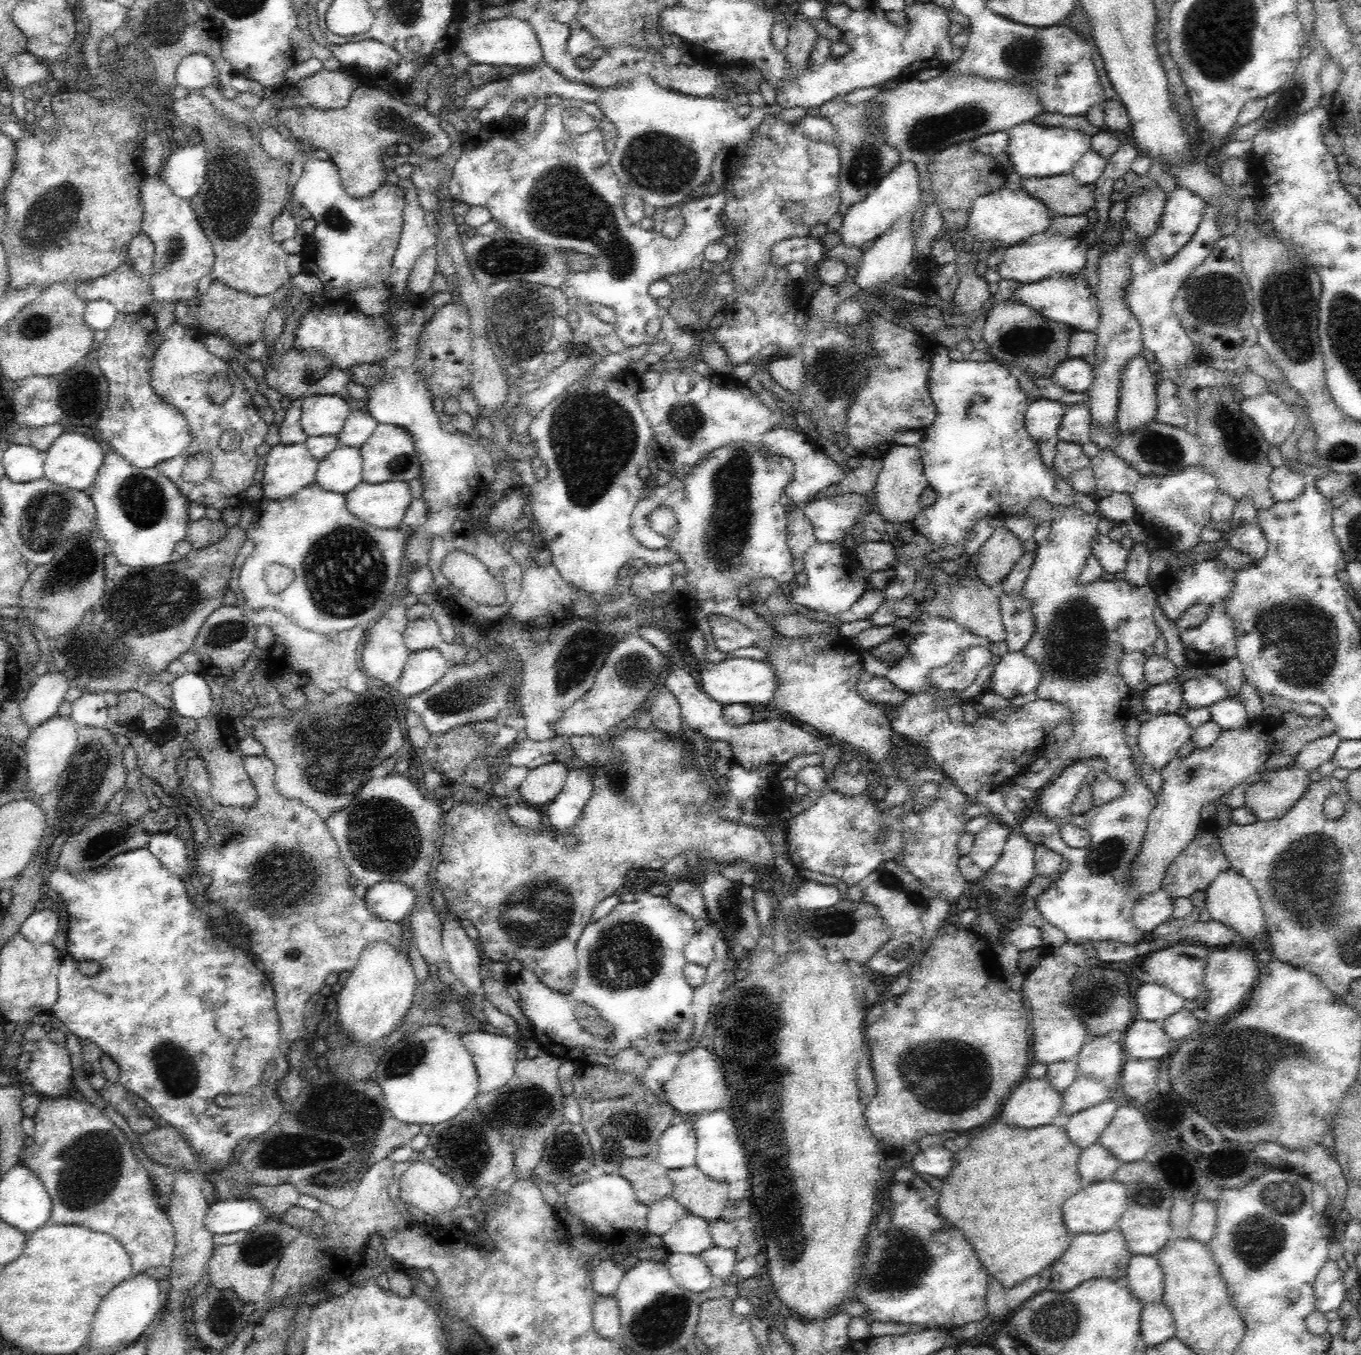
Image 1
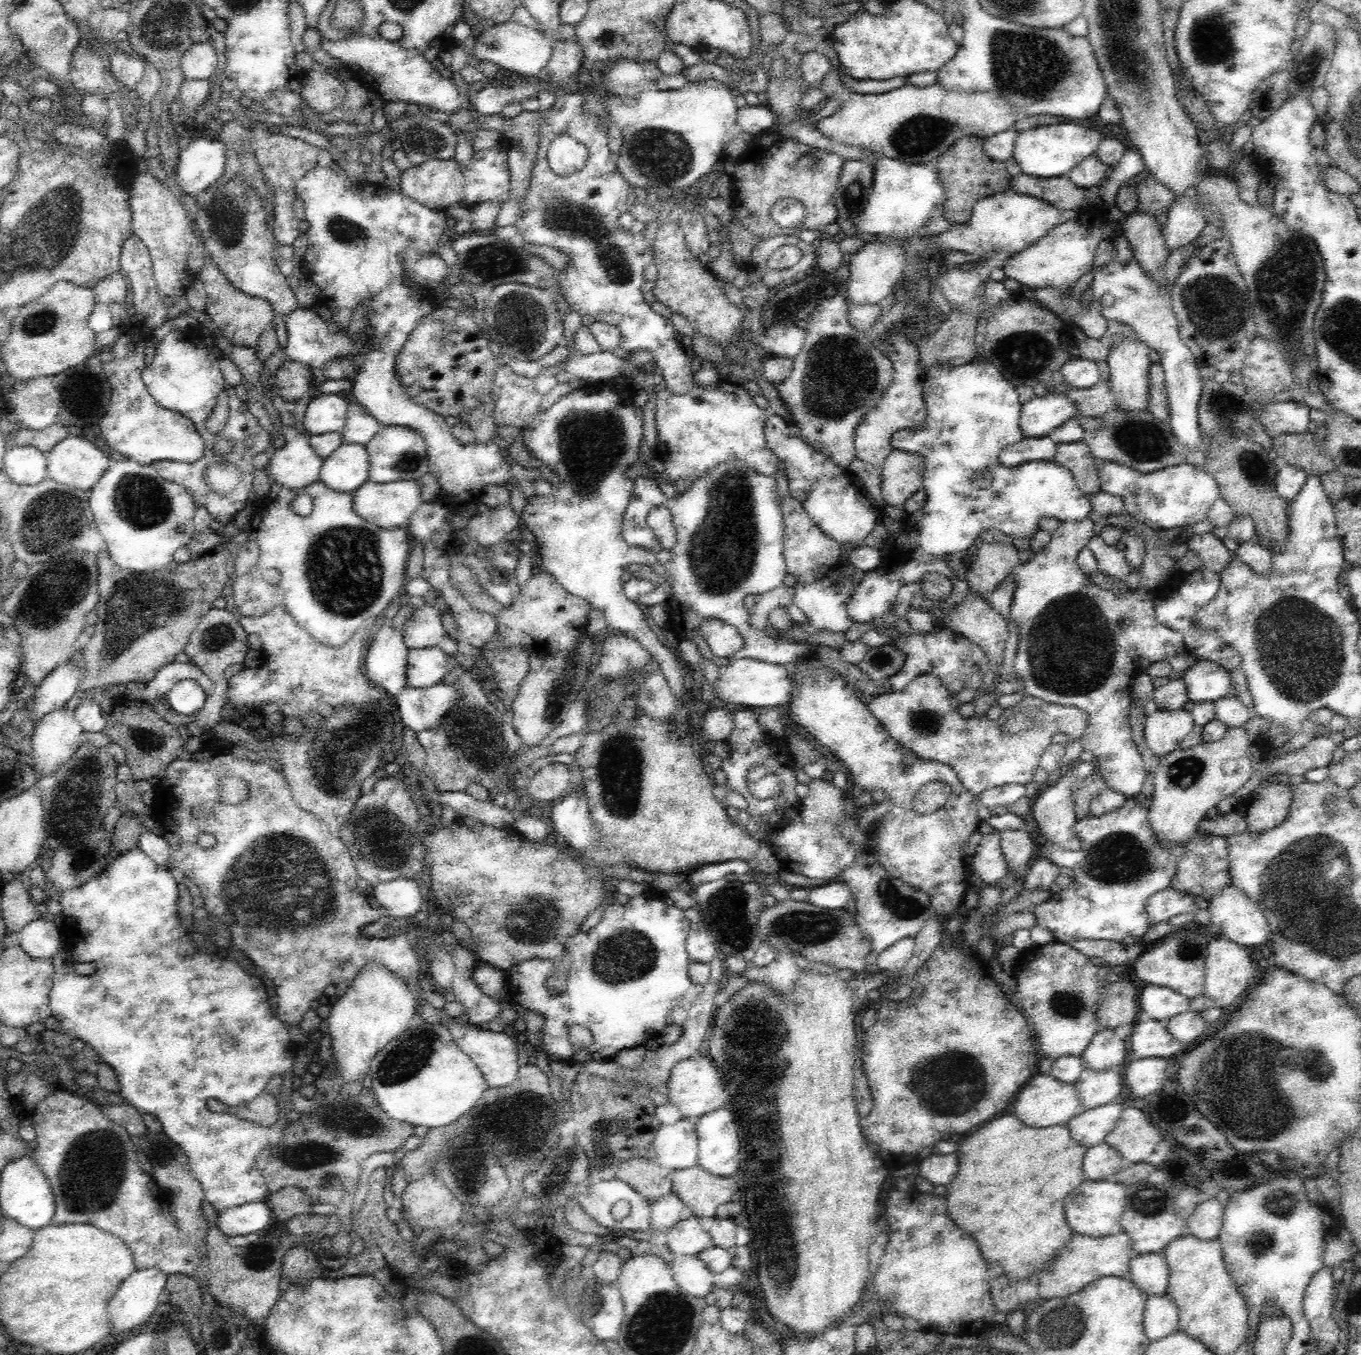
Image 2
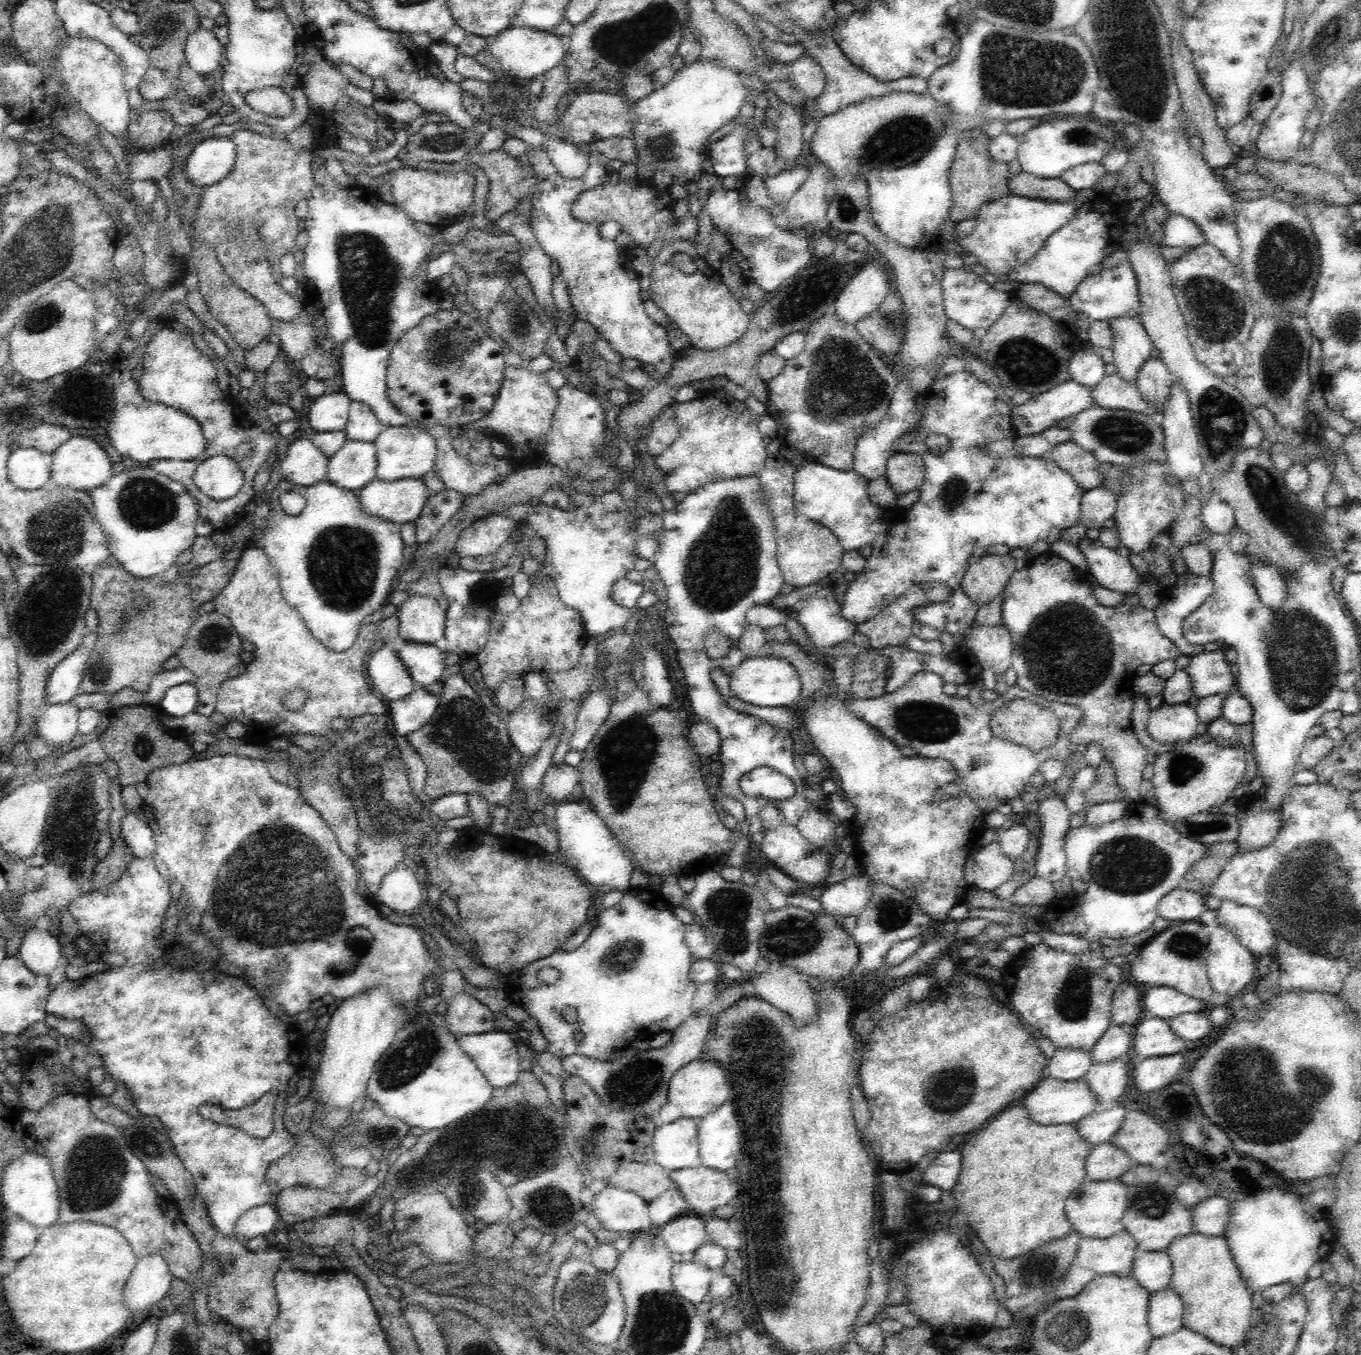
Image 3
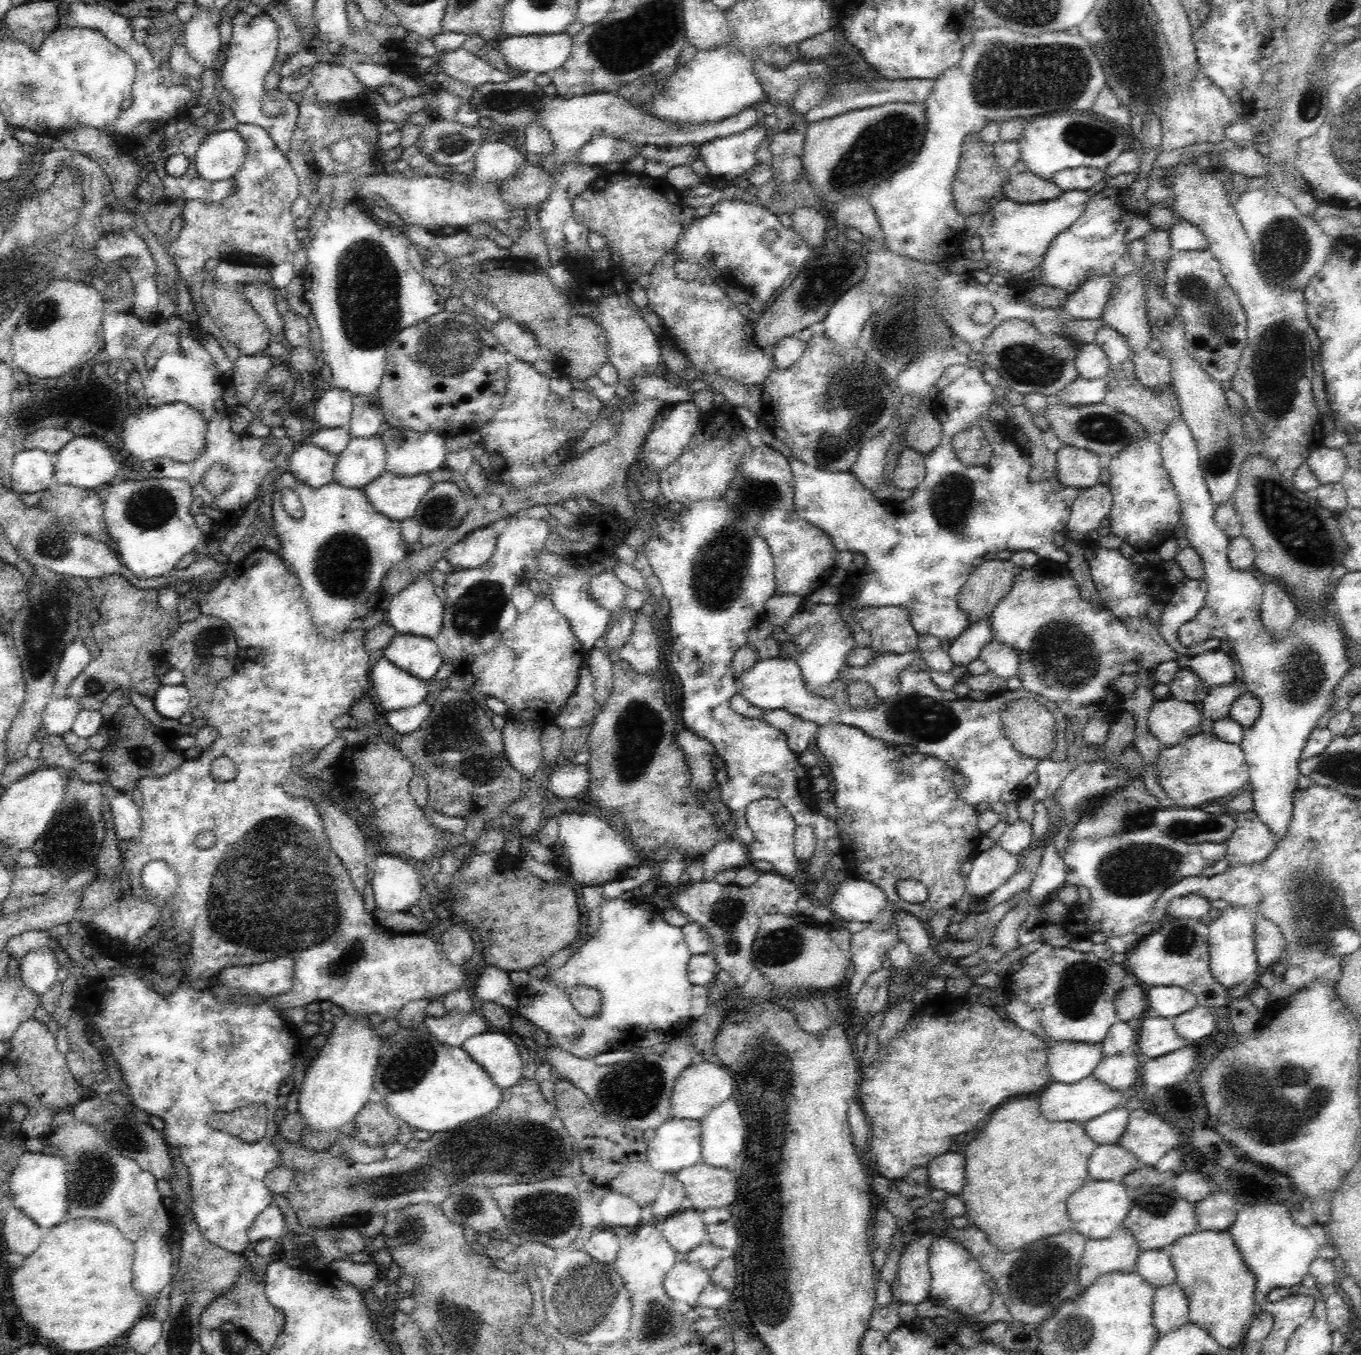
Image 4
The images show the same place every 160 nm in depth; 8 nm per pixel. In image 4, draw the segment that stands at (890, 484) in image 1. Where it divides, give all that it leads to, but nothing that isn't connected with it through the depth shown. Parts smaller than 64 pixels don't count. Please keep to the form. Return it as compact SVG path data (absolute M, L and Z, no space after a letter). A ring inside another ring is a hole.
M904 446L893 473L893 481L898 489L916 489L925 478L924 456L913 448Z

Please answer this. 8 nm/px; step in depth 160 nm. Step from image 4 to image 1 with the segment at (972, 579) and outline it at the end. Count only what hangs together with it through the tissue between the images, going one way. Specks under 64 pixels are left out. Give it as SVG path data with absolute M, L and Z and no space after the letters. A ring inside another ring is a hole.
M997 527L975 555L977 576L984 584L998 587L1024 552L1023 542L1013 532Z

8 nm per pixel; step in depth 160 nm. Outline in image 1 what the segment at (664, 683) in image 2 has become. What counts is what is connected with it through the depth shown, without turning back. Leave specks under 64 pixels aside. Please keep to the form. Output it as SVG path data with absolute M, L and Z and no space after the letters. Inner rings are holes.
M665 686L658 689L658 696L651 705L648 715L656 730L664 731L674 737L680 736L684 724L680 703Z

